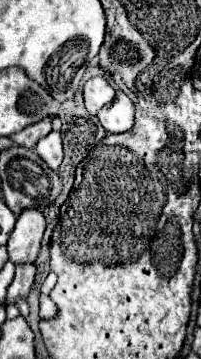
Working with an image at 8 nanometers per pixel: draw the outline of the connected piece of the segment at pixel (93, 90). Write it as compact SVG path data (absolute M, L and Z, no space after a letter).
M92 77L84 83L84 103L88 113L96 115L104 105L114 101L116 91L104 77Z

